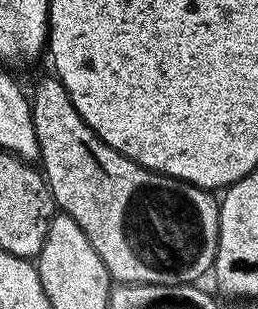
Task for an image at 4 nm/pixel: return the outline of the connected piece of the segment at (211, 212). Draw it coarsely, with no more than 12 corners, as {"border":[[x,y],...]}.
{"border":[[29,94],[55,206],[115,282],[213,270],[219,198],[97,137]]}

